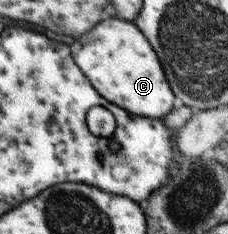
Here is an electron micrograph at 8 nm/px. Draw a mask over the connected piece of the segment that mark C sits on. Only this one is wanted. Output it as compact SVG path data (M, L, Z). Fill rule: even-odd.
M105 16L90 31L77 36L70 46L75 46L75 58L79 58L79 66L87 70L87 78L95 82L95 90L109 102L147 118L163 118L171 112L175 98L159 58L132 21Z

